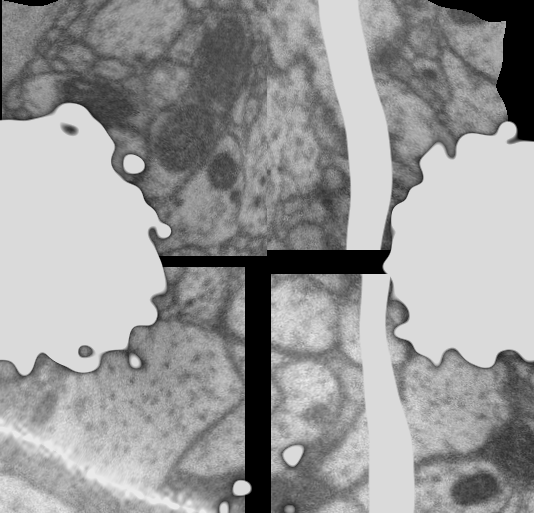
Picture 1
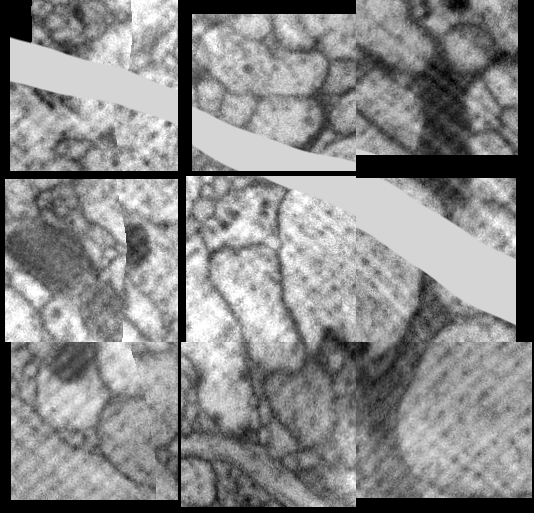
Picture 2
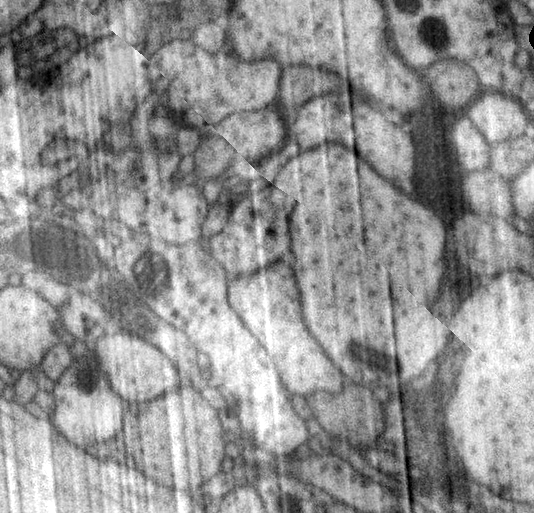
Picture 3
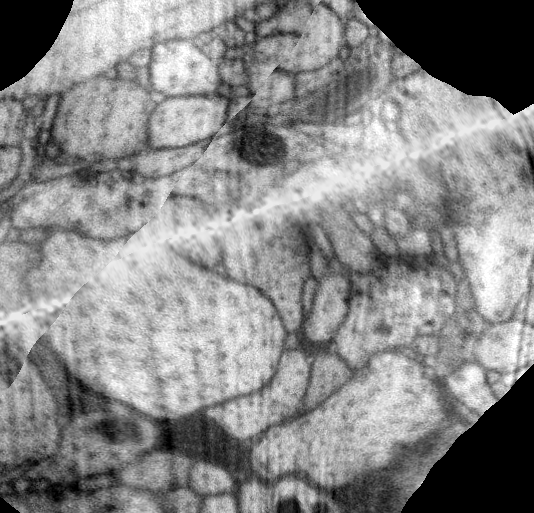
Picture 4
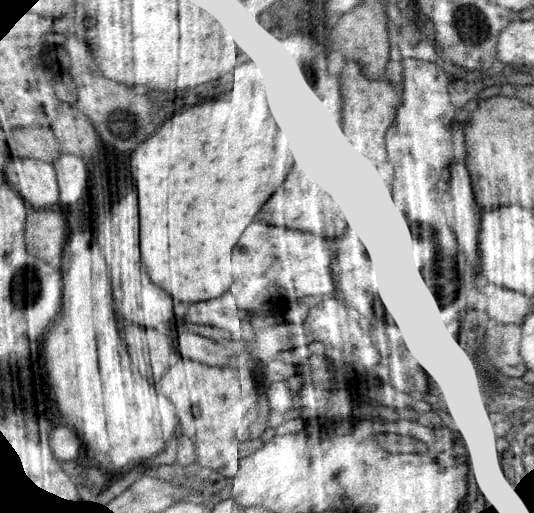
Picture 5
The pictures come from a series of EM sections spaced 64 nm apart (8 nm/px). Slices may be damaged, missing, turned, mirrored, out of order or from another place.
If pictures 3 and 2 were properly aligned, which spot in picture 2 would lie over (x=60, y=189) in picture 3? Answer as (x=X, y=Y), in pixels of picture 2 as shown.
(x=62, y=196)

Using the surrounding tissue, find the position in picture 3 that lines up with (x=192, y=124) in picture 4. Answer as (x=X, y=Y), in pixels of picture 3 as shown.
(x=128, y=356)

